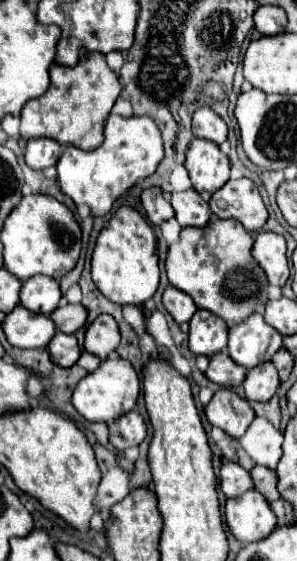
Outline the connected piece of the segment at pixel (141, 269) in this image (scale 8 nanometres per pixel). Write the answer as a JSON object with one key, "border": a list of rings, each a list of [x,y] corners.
{"border":[[[122,205],[98,235],[92,255],[92,281],[110,301],[118,305],[142,305],[158,289],[158,279],[160,271],[154,229],[140,211]]]}

